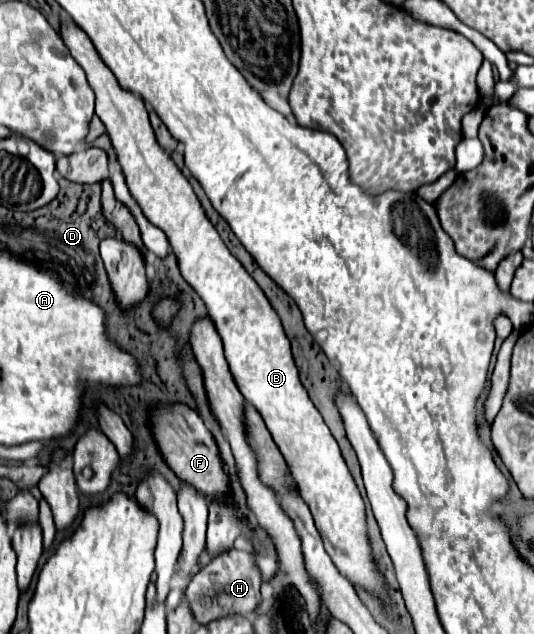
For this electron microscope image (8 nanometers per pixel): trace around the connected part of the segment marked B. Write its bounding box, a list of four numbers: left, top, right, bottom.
[62,22,390,610]

